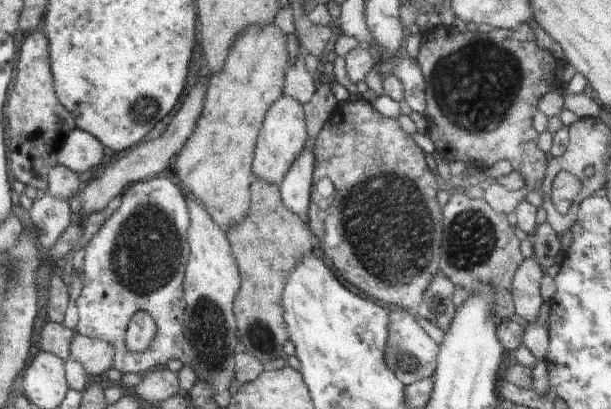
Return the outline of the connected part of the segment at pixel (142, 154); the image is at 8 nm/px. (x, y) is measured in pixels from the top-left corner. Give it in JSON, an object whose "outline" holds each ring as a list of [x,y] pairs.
{"outline":[[[195,85],[190,89],[188,96],[181,109],[175,113],[167,130],[154,141],[143,142],[123,153],[118,154],[113,161],[106,163],[100,174],[92,179],[88,185],[83,186],[81,193],[77,195],[82,201],[83,216],[88,212],[95,213],[107,207],[107,203],[117,195],[122,195],[130,184],[135,182],[149,181],[156,178],[163,169],[167,169],[173,163],[174,157],[182,151],[188,140],[195,133],[196,124],[204,111],[204,102],[206,101],[206,94],[208,93],[208,85]]]}

